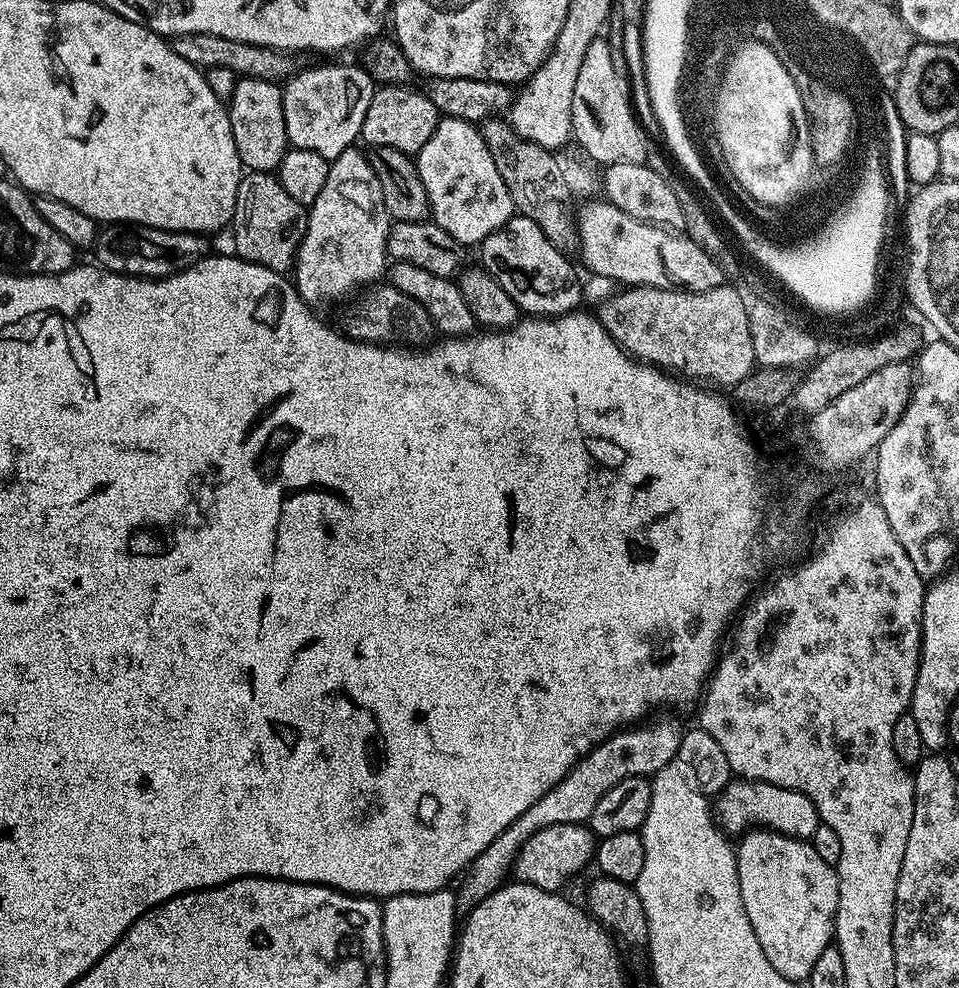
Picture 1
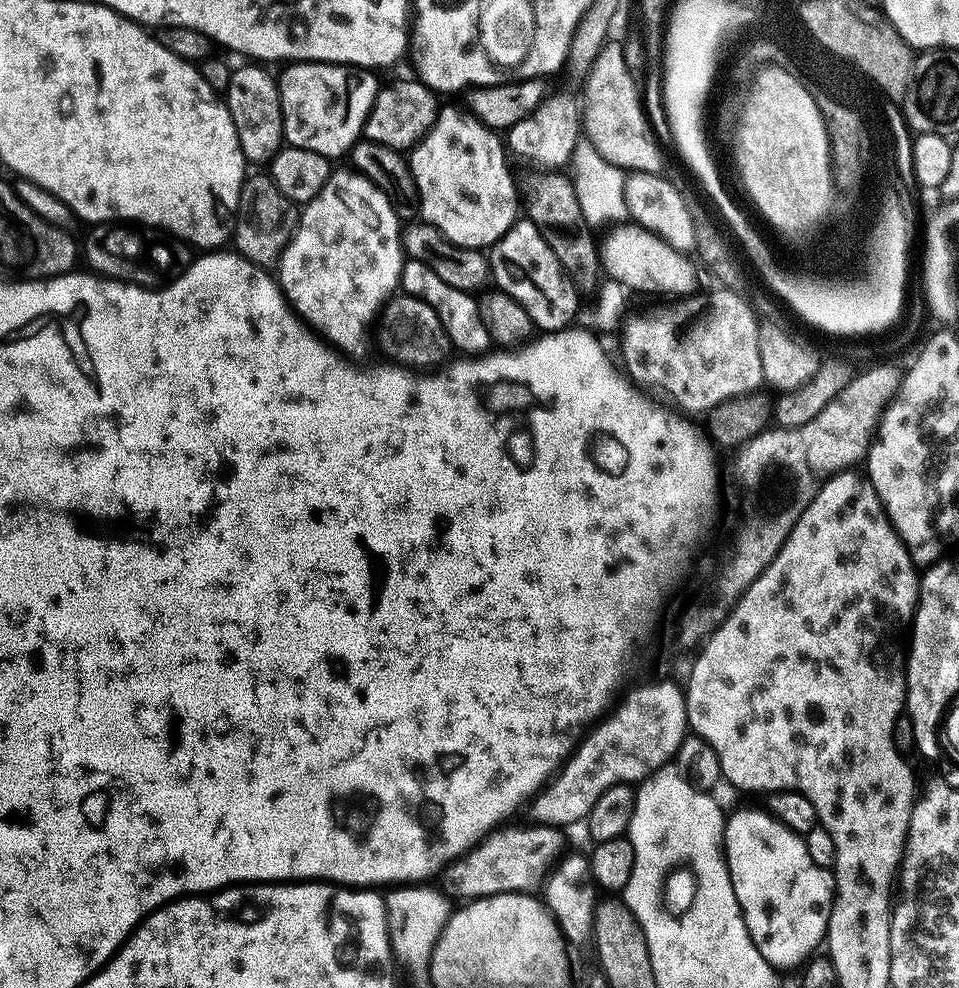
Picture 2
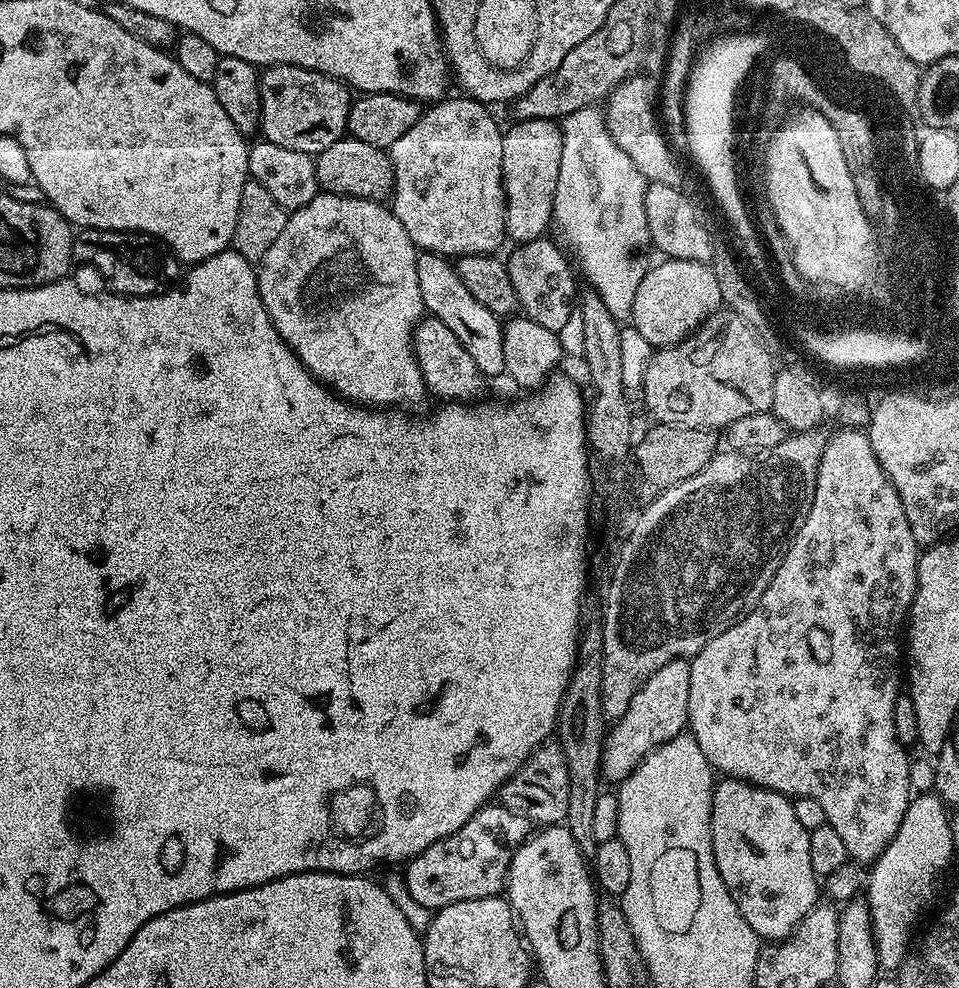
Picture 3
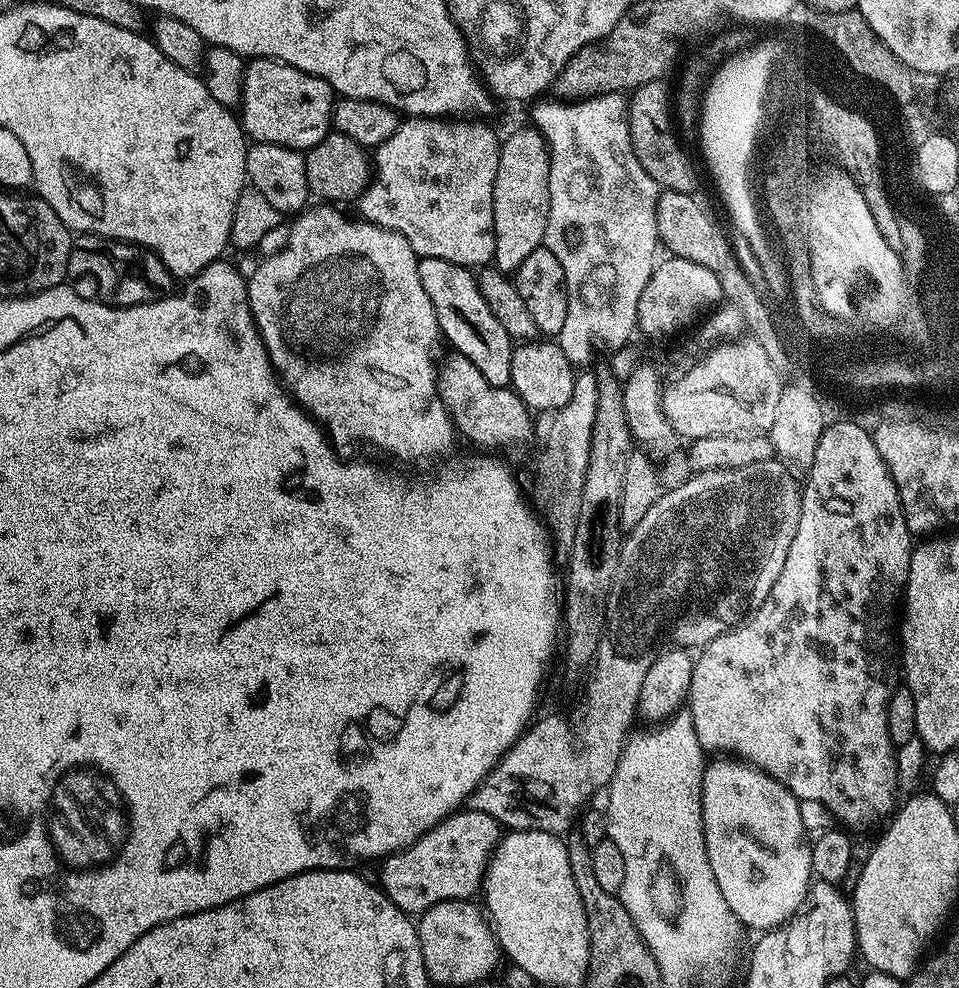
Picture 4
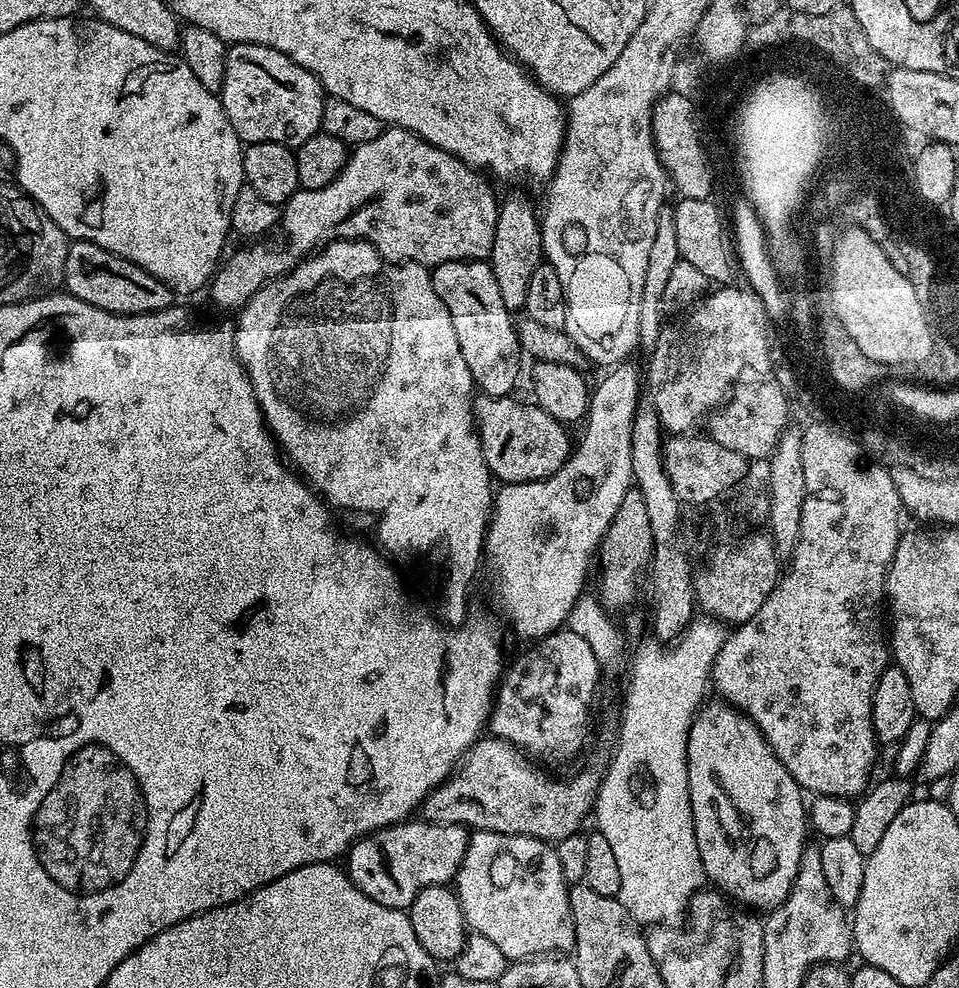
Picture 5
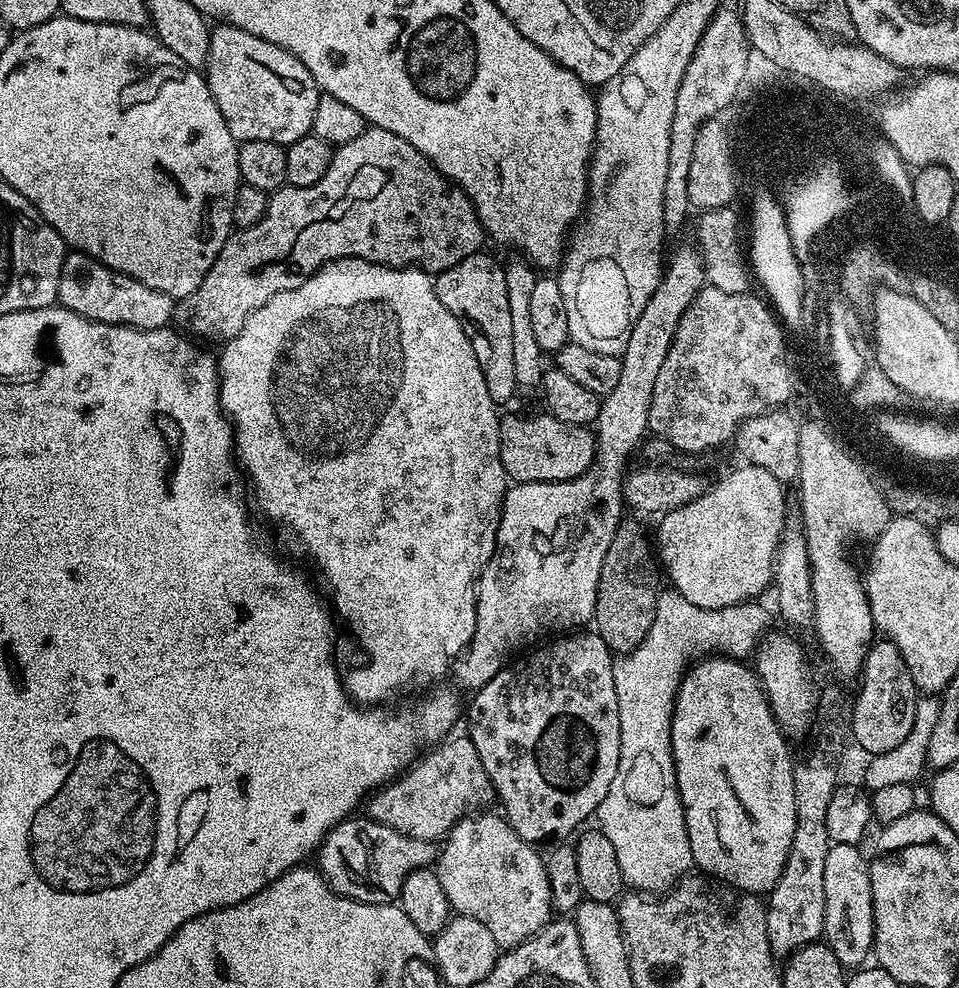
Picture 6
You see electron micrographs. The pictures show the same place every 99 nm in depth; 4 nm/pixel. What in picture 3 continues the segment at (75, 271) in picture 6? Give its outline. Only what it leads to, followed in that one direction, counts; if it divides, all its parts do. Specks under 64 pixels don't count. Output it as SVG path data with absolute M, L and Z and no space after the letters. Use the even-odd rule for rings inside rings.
M85 228L75 233L72 242L72 259L77 265L93 264L111 291L126 296L155 296L165 286L171 285L174 260L152 238L141 238L131 232Z

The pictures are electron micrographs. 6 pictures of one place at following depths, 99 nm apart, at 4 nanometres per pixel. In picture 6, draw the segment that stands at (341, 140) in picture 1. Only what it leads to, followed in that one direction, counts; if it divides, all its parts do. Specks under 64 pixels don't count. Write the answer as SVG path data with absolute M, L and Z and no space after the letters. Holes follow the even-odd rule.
M217 23L210 38L206 79L210 94L214 94L214 102L218 102L218 110L222 110L222 118L226 118L226 126L230 126L230 134L236 141L261 140L287 146L311 133L314 110L318 110L318 98L322 93L310 70L306 70L294 54L282 50L282 46L274 46L274 42L246 34L246 30L238 26Z

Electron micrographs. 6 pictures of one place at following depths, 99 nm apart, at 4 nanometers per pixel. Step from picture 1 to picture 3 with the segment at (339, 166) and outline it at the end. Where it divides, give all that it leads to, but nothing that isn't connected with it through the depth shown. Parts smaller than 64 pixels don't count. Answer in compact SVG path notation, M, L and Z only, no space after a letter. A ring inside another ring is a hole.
M321 191L309 204L295 209L289 215L286 222L286 230L278 234L274 246L266 250L263 260L258 264L256 281L260 287L260 297L266 306L268 316L272 319L272 325L278 334L284 339L284 343L292 349L292 353L298 356L304 363L305 368L337 397L343 398L357 406L375 406L384 410L389 406L404 406L400 404L412 404L426 396L424 375L416 361L416 355L412 352L412 332L416 324L425 315L426 309L422 302L422 294L418 290L418 270L416 258L418 249L412 239L406 234L402 222L398 222L396 215L383 203L372 198L362 196L341 196L339 192Z

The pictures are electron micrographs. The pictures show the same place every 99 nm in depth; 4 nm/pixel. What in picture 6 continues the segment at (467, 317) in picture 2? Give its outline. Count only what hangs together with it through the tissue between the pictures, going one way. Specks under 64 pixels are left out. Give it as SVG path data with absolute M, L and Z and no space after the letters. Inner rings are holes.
M483 251L476 252L470 258L462 258L454 266L450 266L446 271L439 273L435 277L436 297L450 310L450 314L460 317L465 325L477 328L480 332L472 332L470 339L476 355L480 357L480 369L486 378L486 390L490 390L490 398L495 400L497 405L504 406L504 403L518 392L518 385L514 378L514 342L510 339L510 310L506 302L506 284L504 282L504 272L501 265L495 264L490 257L484 256Z

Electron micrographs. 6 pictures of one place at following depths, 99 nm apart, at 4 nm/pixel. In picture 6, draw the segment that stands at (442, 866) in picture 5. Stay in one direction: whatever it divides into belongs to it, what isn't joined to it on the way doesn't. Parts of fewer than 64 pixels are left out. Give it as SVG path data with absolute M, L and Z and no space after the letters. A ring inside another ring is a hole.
M349 818L335 824L324 835L314 856L320 875L338 894L351 900L367 904L399 901L404 879L414 870L429 867L437 859L437 849L429 841L398 834L398 830L390 830L390 826L377 820L356 819Z

